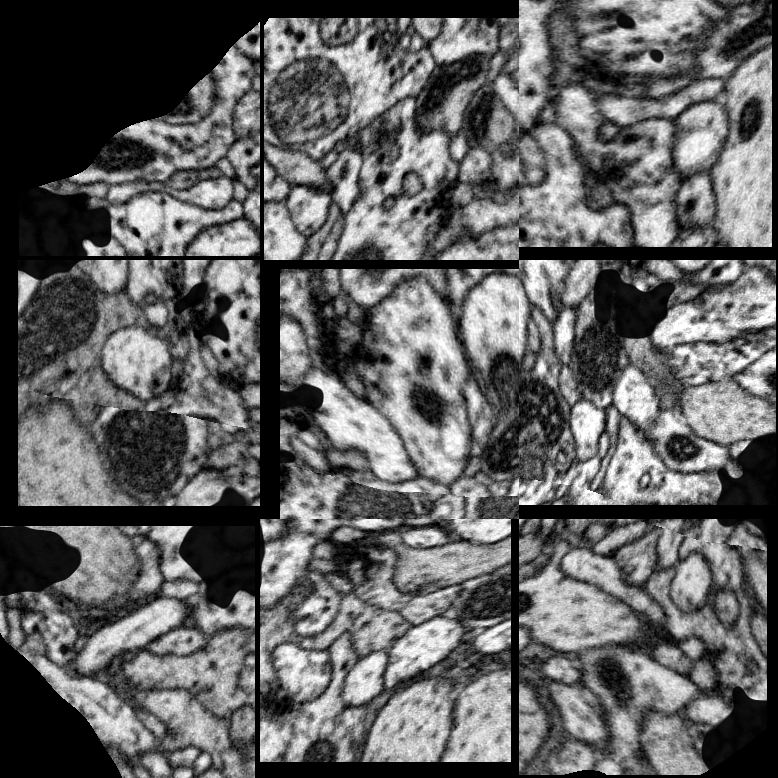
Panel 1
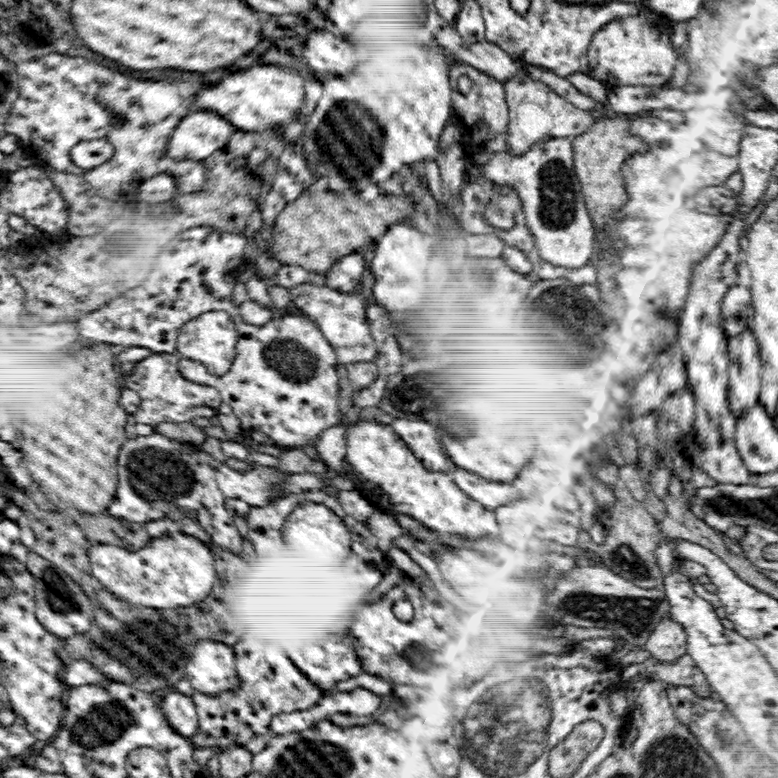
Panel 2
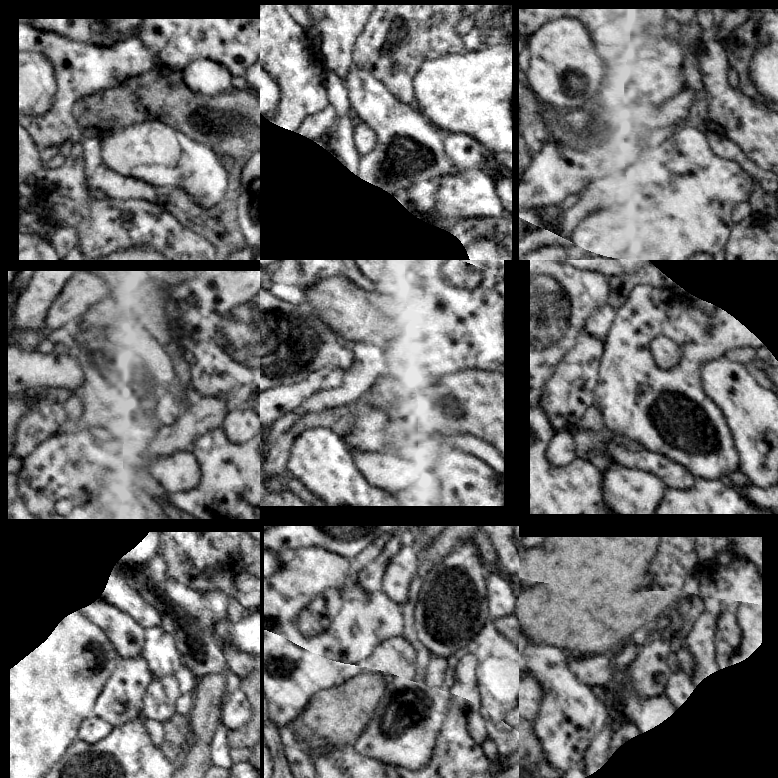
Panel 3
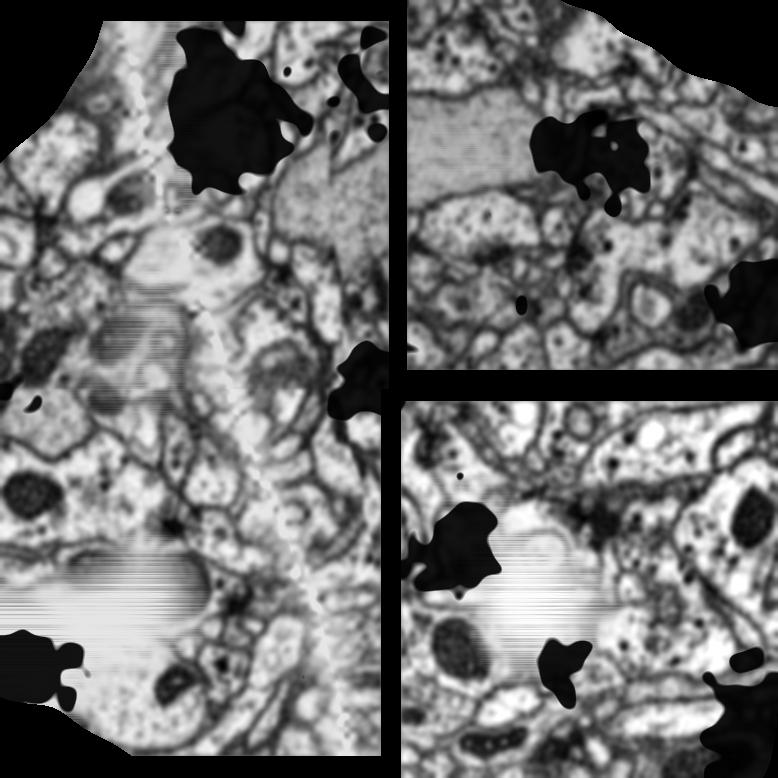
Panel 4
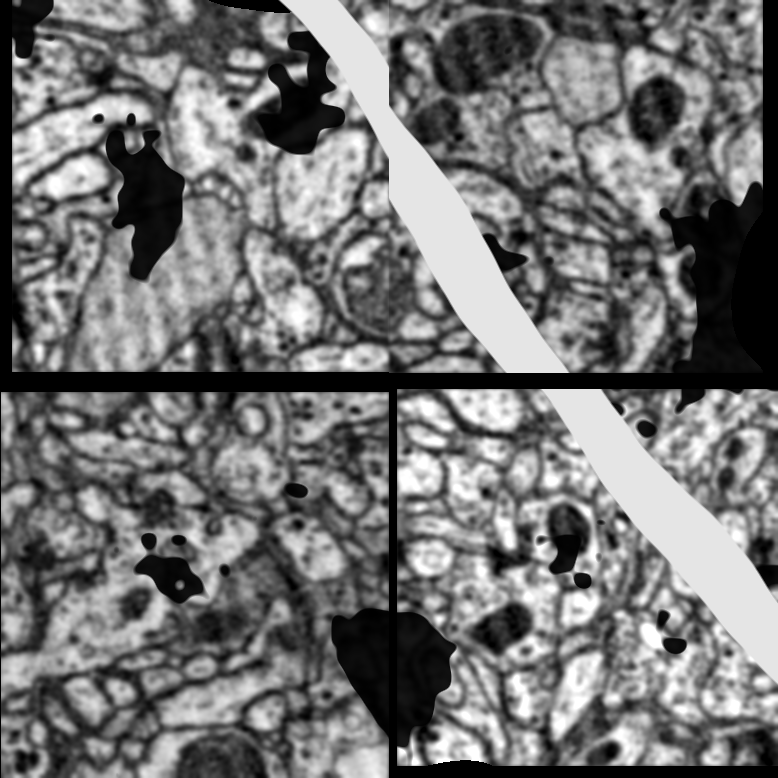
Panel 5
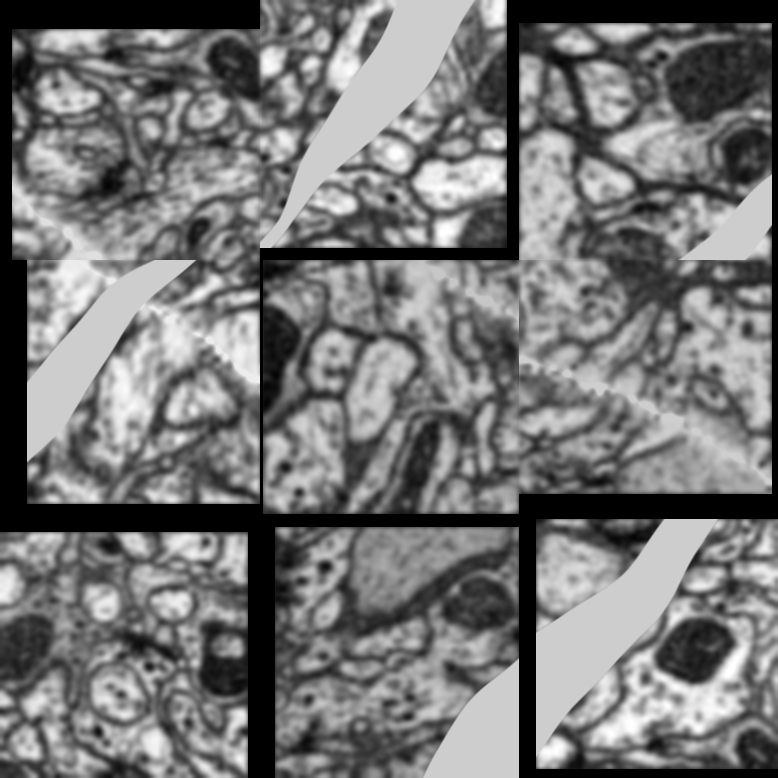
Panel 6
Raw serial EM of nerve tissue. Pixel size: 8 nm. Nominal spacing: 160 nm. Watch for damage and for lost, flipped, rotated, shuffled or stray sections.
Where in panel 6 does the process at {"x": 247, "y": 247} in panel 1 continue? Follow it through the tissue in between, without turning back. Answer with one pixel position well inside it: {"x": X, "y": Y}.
{"x": 26, "y": 742}

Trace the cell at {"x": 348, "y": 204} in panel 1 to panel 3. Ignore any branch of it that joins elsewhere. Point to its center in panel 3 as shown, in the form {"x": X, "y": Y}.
{"x": 85, "y": 469}

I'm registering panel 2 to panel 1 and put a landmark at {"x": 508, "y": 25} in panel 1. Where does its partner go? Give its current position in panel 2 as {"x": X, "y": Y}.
{"x": 714, "y": 605}

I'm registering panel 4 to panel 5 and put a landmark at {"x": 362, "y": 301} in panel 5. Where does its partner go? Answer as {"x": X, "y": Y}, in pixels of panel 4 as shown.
{"x": 307, "y": 357}

